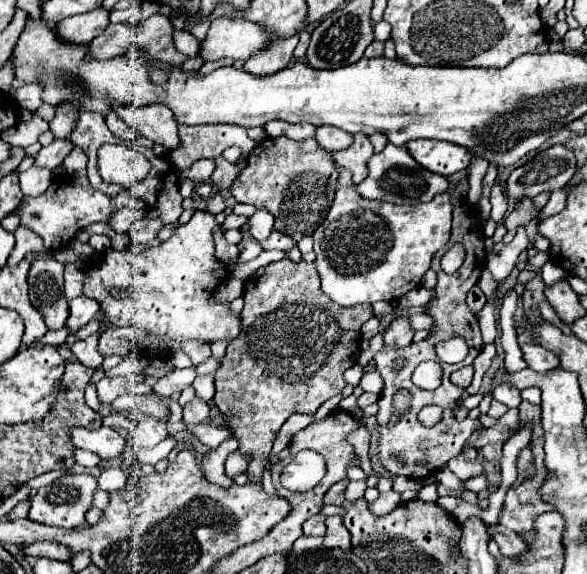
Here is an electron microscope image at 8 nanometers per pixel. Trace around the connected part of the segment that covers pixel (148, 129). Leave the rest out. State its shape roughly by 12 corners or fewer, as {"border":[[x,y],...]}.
{"border":[[168,107],[114,109],[150,141],[180,147],[176,119]]}

